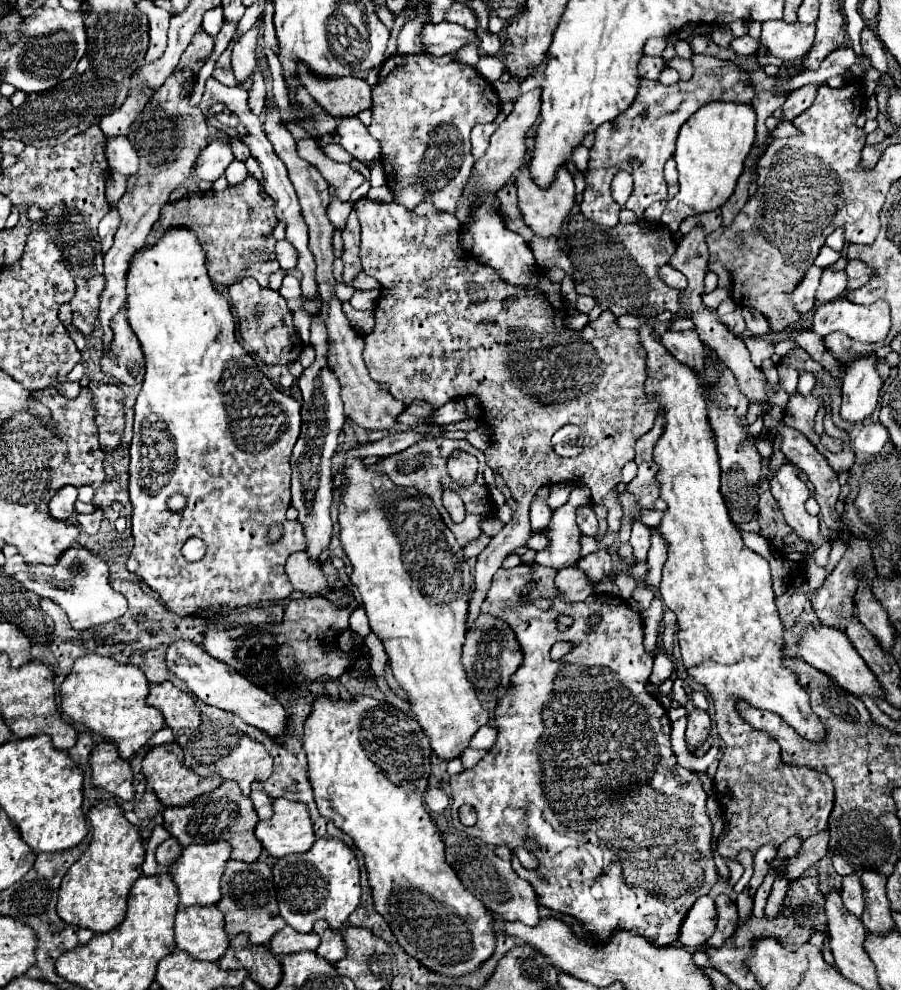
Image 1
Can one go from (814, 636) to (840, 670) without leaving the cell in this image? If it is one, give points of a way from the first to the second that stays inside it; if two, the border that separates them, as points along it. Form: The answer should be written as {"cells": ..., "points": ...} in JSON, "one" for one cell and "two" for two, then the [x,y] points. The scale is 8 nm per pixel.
{"cells":"one","points":[[827,653]]}

